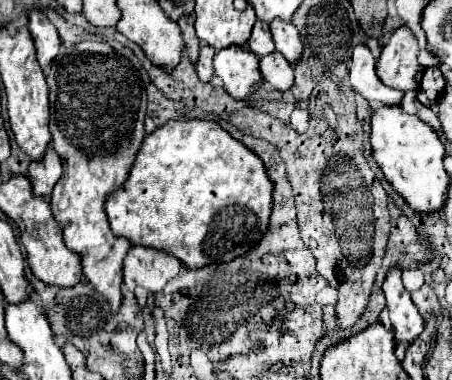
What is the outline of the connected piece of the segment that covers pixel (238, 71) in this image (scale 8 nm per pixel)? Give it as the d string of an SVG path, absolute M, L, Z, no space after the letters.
M225 47L213 57L215 75L233 99L247 99L263 83L259 57L245 47Z

